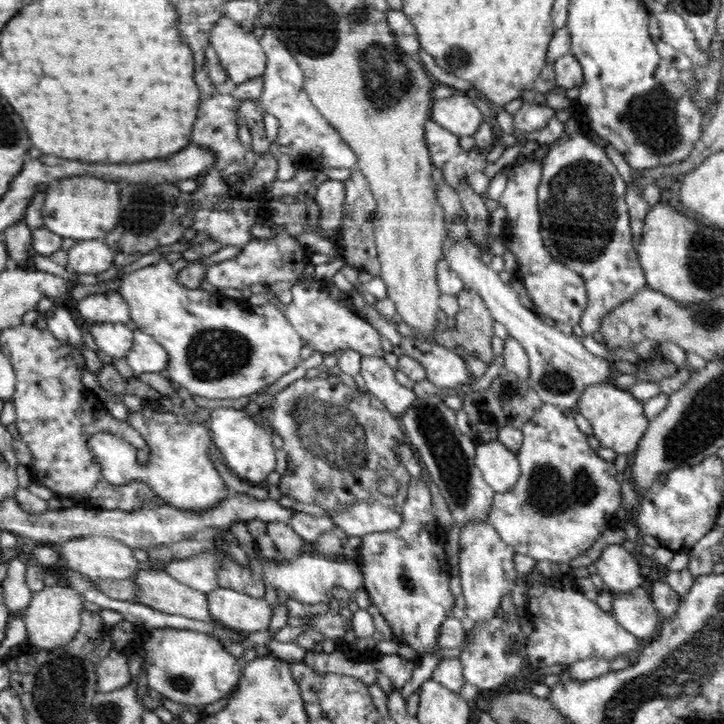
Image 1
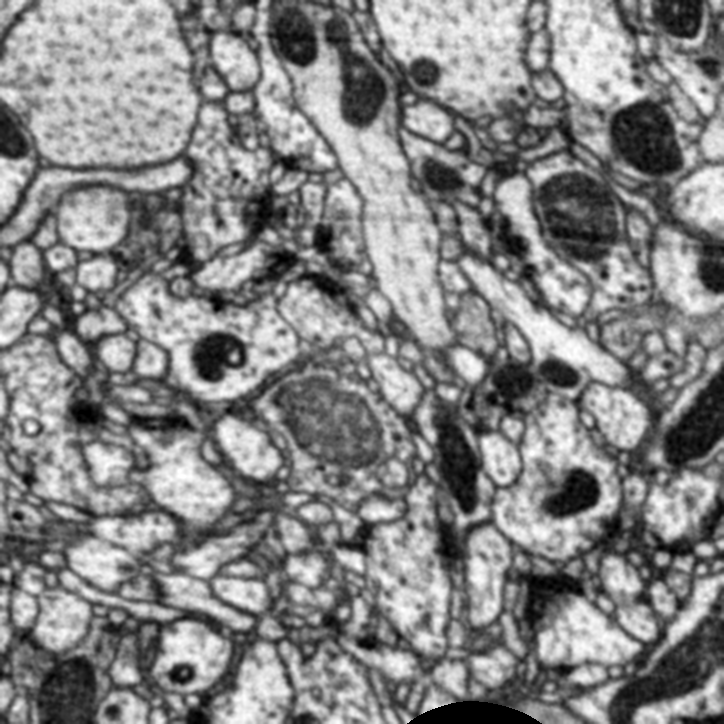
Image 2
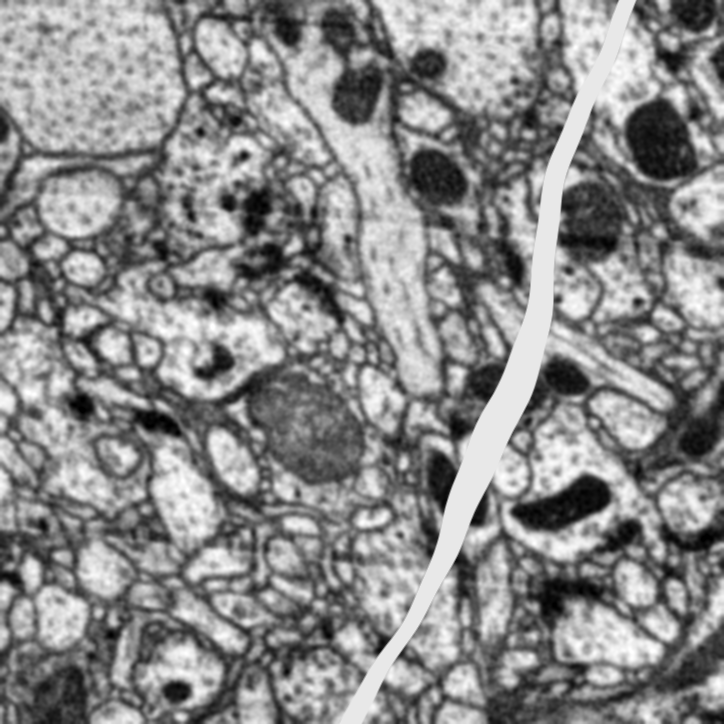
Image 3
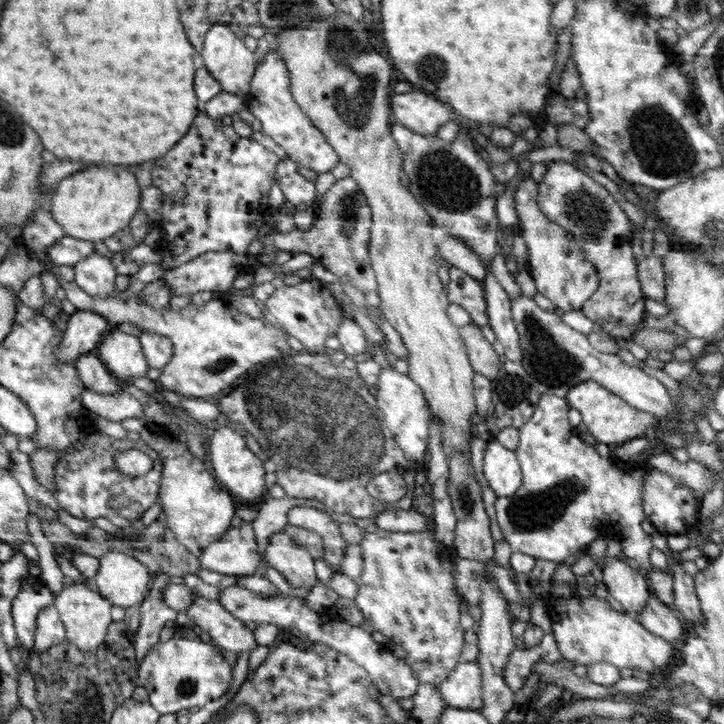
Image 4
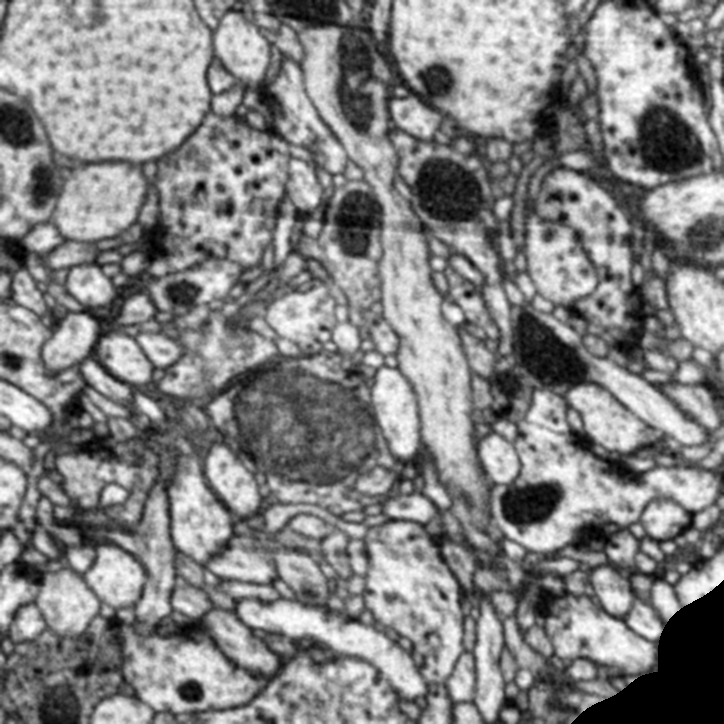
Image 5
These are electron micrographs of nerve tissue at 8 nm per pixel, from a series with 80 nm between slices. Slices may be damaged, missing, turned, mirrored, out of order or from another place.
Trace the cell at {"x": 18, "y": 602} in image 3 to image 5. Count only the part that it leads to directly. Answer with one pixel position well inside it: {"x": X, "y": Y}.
{"x": 28, "y": 625}

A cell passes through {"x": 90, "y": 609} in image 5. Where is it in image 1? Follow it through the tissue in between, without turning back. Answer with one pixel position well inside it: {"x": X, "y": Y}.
{"x": 52, "y": 619}

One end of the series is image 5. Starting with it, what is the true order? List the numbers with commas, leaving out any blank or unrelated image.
5, 4, 3, 2, 1

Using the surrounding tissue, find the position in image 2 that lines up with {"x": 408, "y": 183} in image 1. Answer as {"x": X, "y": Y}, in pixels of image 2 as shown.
{"x": 392, "y": 185}

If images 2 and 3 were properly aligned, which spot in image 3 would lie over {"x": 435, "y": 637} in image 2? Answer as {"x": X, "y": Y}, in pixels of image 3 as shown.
{"x": 444, "y": 643}

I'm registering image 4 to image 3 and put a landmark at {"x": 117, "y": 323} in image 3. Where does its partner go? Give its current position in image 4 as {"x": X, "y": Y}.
{"x": 124, "y": 326}

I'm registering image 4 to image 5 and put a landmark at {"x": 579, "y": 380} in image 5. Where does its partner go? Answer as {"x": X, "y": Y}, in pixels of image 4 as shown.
{"x": 579, "y": 377}

